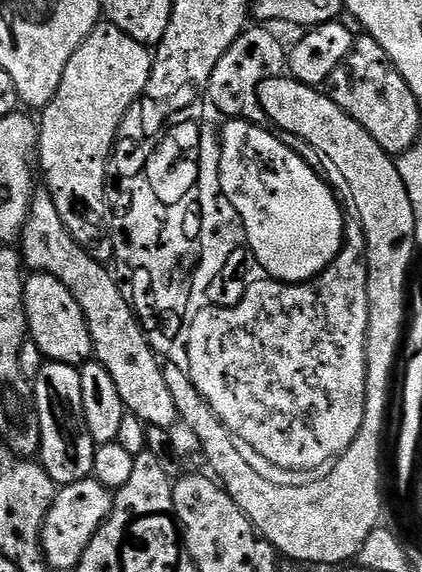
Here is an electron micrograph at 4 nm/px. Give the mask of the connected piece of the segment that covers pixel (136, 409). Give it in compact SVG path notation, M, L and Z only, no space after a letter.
M47 193L34 194L19 240L19 254L24 266L30 272L63 281L71 297L79 301L79 309L83 309L91 333L93 355L96 362L111 373L111 381L115 381L115 389L119 389L119 397L123 397L126 412L137 415L150 427L172 428L172 423L178 422L177 410L167 389L167 381L163 381L162 364L157 363L158 356L149 346L147 335L138 331L137 322L130 318L133 308L126 292L111 279L108 266L104 262L96 263L85 251L88 250L74 241L67 225L63 225L55 201L51 201Z

